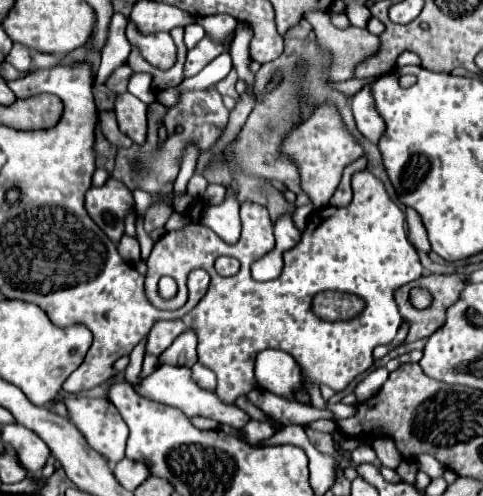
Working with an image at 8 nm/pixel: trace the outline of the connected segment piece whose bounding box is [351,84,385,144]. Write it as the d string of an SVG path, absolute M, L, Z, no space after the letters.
M371 84L363 86L359 90L361 96L355 96L351 99L352 112L355 114L355 122L357 122L357 128L361 130L361 134L365 138L369 138L371 142L379 142L379 138L383 136L385 132L385 124L383 124L383 118L379 116L377 108L375 108L375 100L373 100L373 94L371 94Z

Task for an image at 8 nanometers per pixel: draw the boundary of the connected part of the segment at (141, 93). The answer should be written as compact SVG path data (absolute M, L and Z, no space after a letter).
M133 74L131 80L129 80L129 86L127 90L144 102L150 105L156 101L156 95L151 92L151 76L149 74Z

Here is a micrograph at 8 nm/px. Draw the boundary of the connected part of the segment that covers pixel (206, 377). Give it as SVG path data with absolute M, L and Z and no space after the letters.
M195 364L192 371L192 379L197 382L197 384L201 384L203 388L215 388L215 384L217 384L217 378L215 378L215 372L211 372L209 368L205 368L203 364Z

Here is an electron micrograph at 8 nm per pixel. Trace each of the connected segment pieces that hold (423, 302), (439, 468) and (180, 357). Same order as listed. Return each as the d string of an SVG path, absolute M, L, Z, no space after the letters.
M413 288L411 292L409 292L409 302L415 306L415 308L419 308L419 310L423 310L423 308L427 308L427 306L431 306L431 294L429 294L429 290L423 290L423 288Z
M431 454L417 456L417 466L420 470L427 473L431 479L442 476L445 471L444 465L435 459L435 456L431 456Z
M193 330L183 332L161 356L161 364L173 364L173 366L189 366L195 364L195 348L197 348L197 336Z

